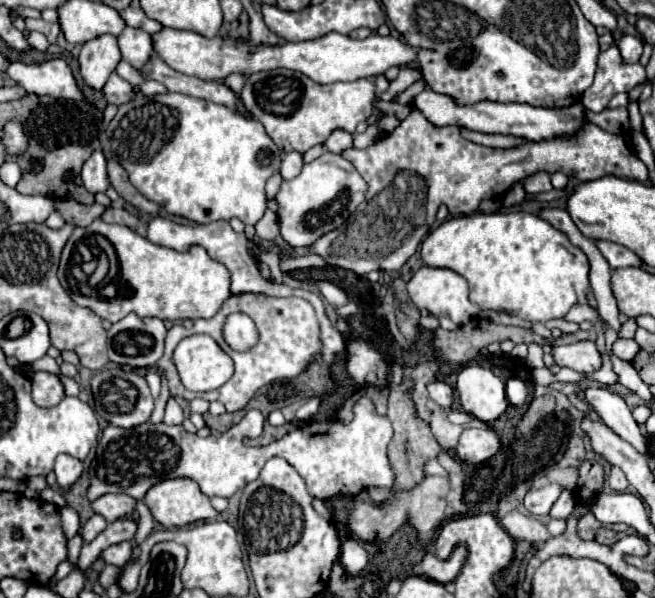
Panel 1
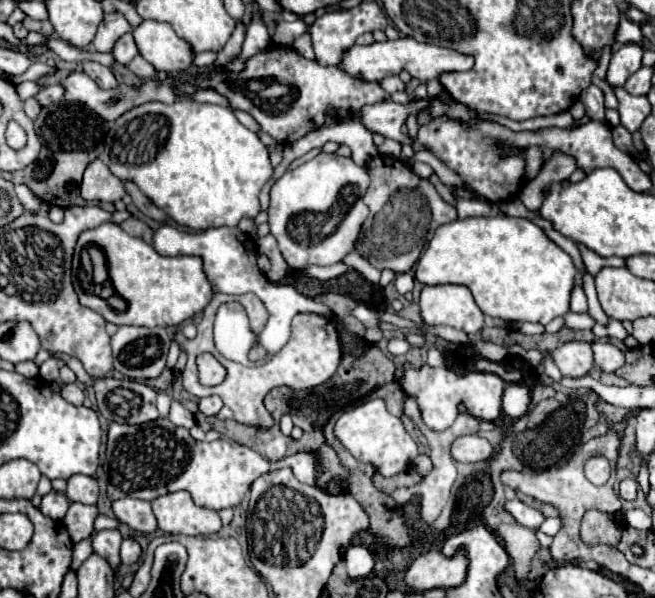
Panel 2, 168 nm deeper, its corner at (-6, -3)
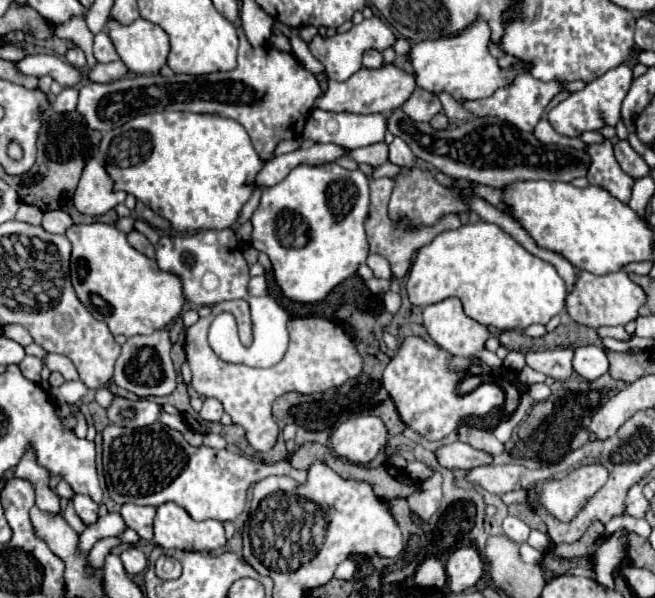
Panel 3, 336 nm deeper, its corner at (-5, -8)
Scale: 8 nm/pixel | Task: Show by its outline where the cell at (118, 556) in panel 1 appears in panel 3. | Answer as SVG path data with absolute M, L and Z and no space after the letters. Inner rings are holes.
M130 546L128 550L124 550L122 552L122 562L124 562L124 568L126 568L126 572L128 574L140 574L140 572L144 572L146 570L146 566L148 566L148 560L146 560L146 554L142 552L142 550L138 550L136 546Z

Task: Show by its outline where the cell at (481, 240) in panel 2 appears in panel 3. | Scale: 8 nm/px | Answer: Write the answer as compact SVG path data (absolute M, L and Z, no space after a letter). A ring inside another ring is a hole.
M488 222L476 224L462 224L458 230L440 232L430 244L422 246L416 252L412 268L408 272L406 282L408 300L414 306L430 306L442 302L446 298L460 298L466 316L472 320L494 326L498 330L514 330L514 328L528 328L532 324L548 324L548 320L564 310L566 300L566 284L558 276L556 268L530 252L526 252L516 240L512 240L502 228Z

